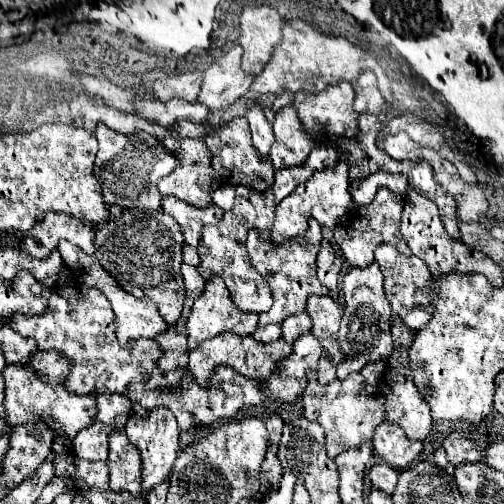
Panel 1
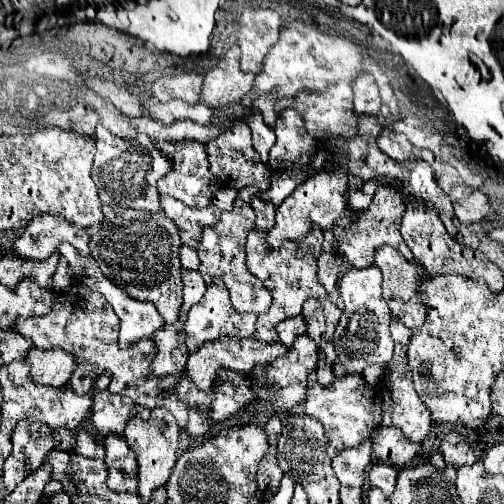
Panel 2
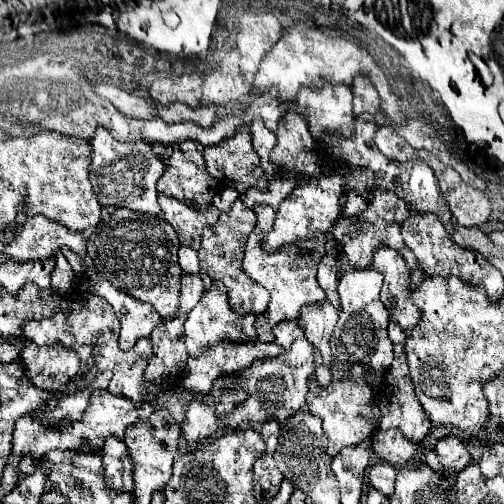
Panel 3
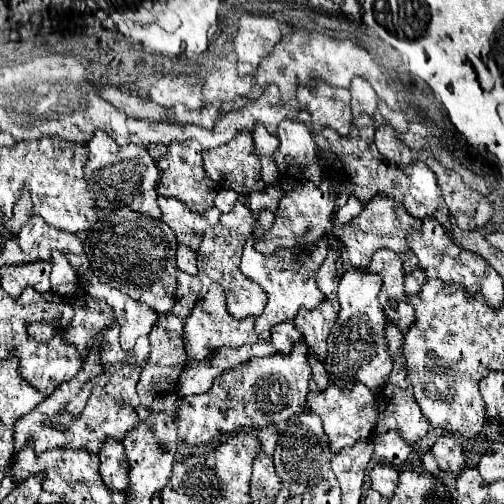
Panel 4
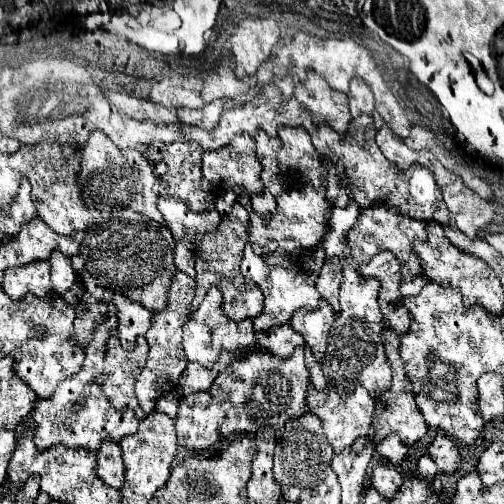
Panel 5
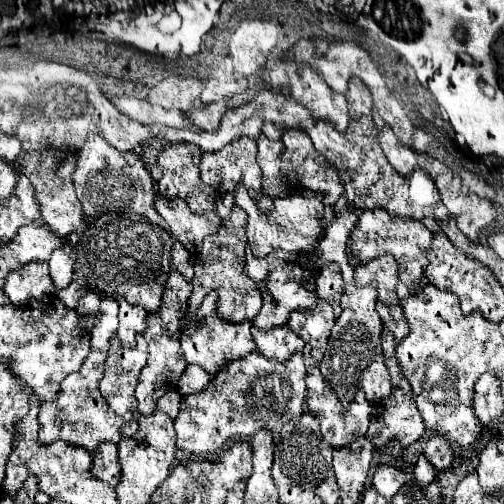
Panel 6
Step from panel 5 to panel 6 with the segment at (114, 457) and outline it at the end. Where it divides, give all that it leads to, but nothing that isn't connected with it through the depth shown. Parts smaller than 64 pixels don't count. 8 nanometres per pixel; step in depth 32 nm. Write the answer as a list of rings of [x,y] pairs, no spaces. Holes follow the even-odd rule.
[[[112,442],[100,444],[100,448],[94,452],[92,474],[110,486],[116,486],[120,482],[120,462],[118,462],[116,444],[112,444]]]

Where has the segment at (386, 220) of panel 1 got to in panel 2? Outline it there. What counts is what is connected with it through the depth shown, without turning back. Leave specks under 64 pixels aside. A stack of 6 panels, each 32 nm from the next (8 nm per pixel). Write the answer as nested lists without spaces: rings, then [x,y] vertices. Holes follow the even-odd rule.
[[[380,186],[376,190],[376,196],[372,200],[372,204],[366,210],[358,210],[358,212],[346,212],[344,216],[340,216],[340,220],[336,220],[336,228],[332,230],[340,250],[344,252],[344,256],[348,258],[348,262],[354,268],[368,268],[374,262],[374,250],[382,244],[388,244],[400,252],[408,252],[408,258],[412,258],[410,250],[404,248],[404,240],[400,236],[400,216],[404,212],[404,196],[388,186]]]

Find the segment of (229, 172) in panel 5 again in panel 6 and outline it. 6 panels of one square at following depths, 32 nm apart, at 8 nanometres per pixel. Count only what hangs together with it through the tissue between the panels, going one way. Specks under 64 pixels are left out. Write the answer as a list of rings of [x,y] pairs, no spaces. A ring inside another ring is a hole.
[[[240,136],[232,140],[226,148],[218,152],[204,152],[200,162],[200,174],[204,184],[220,192],[232,192],[238,184],[244,184],[253,200],[258,199],[258,196],[262,194],[262,170],[256,162],[256,142],[248,136]]]

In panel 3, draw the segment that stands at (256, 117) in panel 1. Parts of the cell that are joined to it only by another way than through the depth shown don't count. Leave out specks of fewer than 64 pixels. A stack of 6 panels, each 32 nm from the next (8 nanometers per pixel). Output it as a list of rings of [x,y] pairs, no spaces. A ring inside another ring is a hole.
[[[254,118],[254,120],[252,120],[250,132],[252,132],[254,150],[256,150],[258,156],[260,156],[260,164],[262,164],[262,168],[264,168],[266,176],[272,178],[272,176],[274,176],[274,168],[272,168],[272,162],[270,162],[268,154],[270,154],[270,150],[276,146],[276,134],[270,132],[260,118]]]

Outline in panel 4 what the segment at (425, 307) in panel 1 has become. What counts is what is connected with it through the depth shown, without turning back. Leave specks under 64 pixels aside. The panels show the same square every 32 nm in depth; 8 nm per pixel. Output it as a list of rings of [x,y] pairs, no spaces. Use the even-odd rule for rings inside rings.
[[[382,248],[372,256],[370,268],[384,278],[384,286],[380,290],[380,304],[394,324],[402,330],[408,330],[416,322],[416,312],[408,302],[408,294],[404,292],[404,266],[396,252]]]

